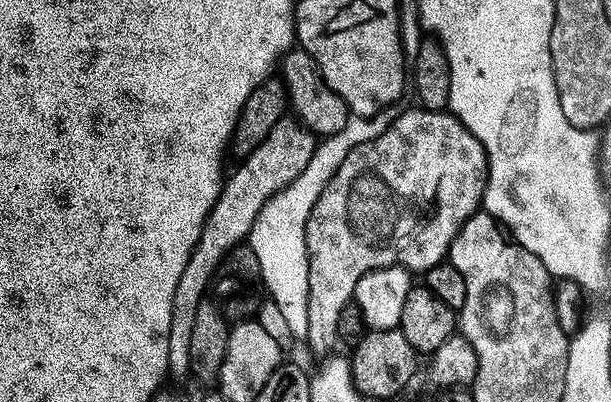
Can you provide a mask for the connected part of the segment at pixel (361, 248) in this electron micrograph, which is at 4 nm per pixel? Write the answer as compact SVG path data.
M414 105L411 111L410 108L402 110L400 117L396 117L396 121L392 121L392 125L388 125L388 129L384 129L384 133L380 133L380 137L372 137L372 141L364 141L360 145L356 145L352 149L352 153L348 153L348 157L344 157L340 169L336 169L332 181L328 181L324 193L320 193L320 197L306 222L306 244L308 245L308 329L306 330L305 338L307 340L310 339L311 345L318 351L329 349L330 342L335 342L336 339L340 313L344 308L351 306L354 290L356 289L356 281L360 281L360 277L364 277L369 271L375 271L381 267L401 265L411 273L417 273L417 271L418 273L425 273L428 269L432 269L438 263L443 262L449 256L452 241L456 237L456 233L460 233L464 221L468 221L468 217L472 217L474 212L482 207L482 195L485 192L486 150L482 148L481 141L455 115L451 115L449 110L428 111L421 105Z

